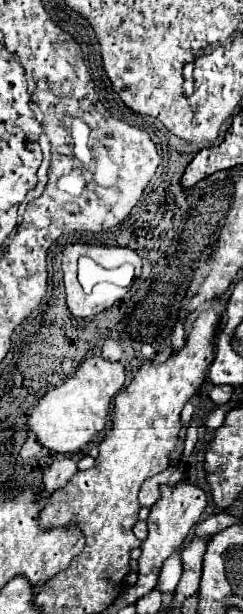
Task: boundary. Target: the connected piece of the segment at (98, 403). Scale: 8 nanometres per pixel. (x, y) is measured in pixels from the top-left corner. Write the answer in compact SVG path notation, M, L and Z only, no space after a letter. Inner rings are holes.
M101 356L87 358L85 362L81 362L81 366L73 372L71 378L67 378L61 386L49 390L37 402L27 420L27 428L35 434L37 442L43 444L43 448L47 448L49 452L77 452L105 428L111 398L123 388L123 384L125 368L119 362L109 362Z

